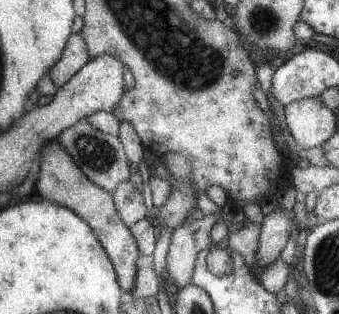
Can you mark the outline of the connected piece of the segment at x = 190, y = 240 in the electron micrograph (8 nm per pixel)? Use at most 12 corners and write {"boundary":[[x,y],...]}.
{"boundary":[[220,210],[178,225],[165,257],[171,289],[190,283]]}

